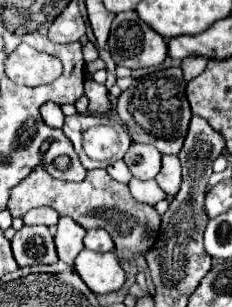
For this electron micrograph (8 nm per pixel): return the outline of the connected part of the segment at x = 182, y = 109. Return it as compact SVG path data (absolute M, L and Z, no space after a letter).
M167 68L151 76L133 80L133 84L117 98L117 114L127 126L131 140L141 144L153 144L161 154L179 154L187 136L191 108L185 96L185 78L181 68Z

